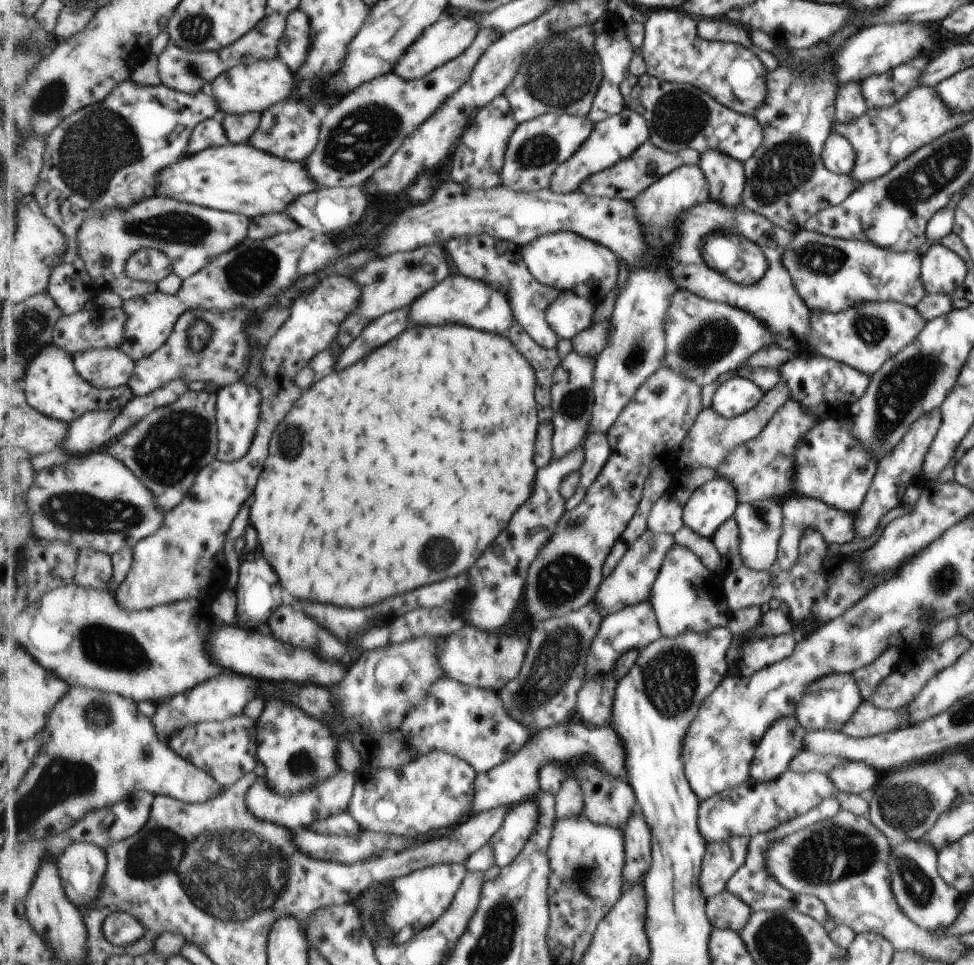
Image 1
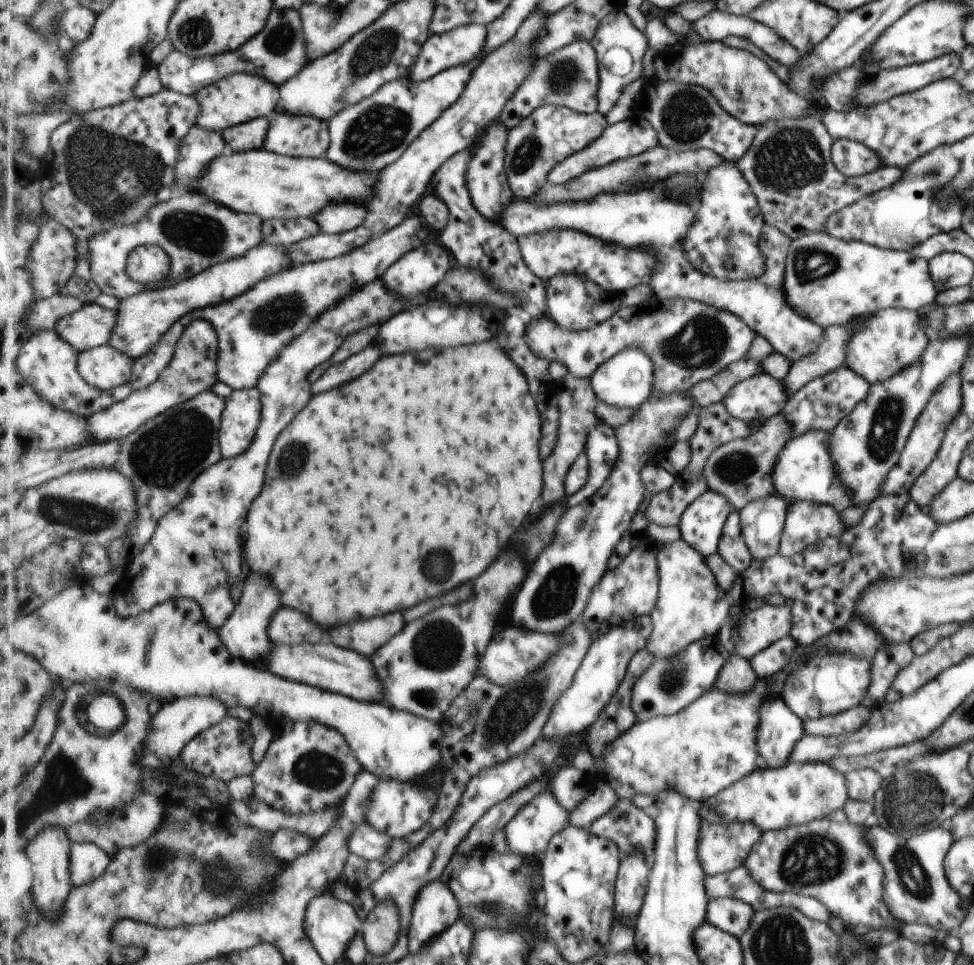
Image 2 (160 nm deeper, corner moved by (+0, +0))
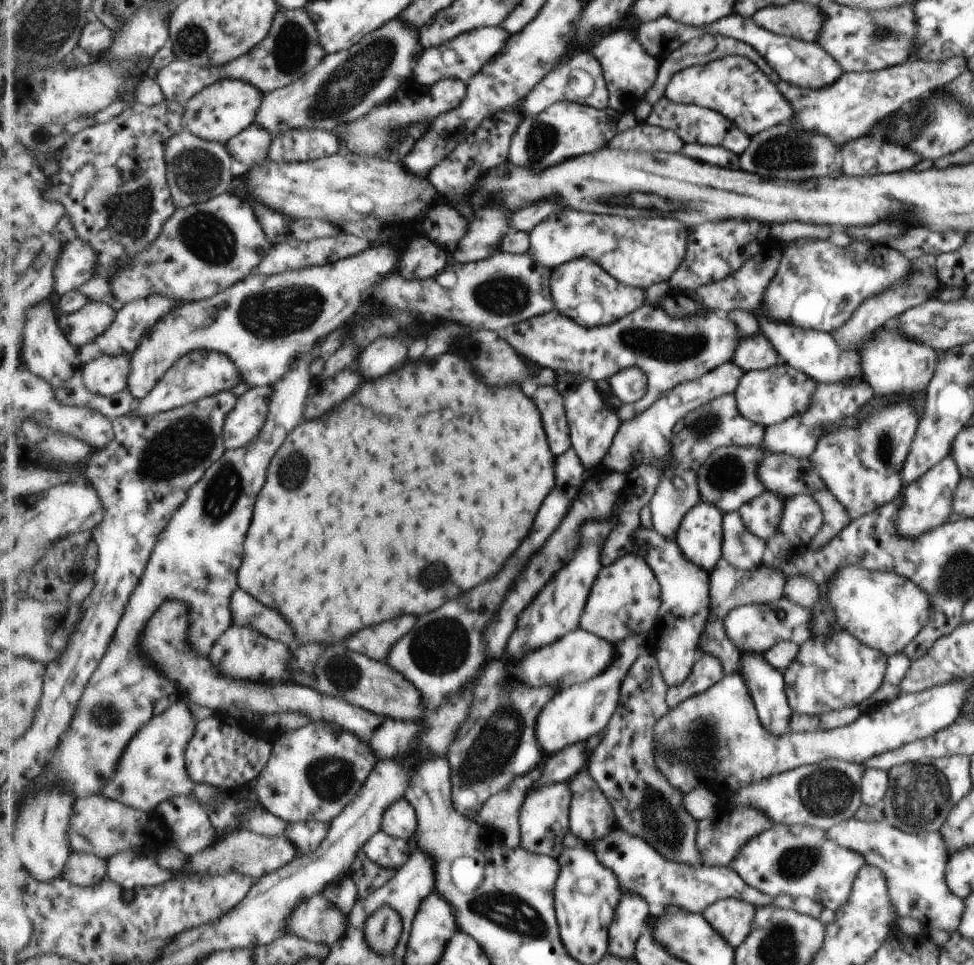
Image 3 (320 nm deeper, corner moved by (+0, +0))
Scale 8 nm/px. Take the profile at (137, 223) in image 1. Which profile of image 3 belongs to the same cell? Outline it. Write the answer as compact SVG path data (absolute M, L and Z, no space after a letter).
M226 192L210 198L207 202L178 208L164 224L163 232L149 249L128 259L127 263L118 263L118 270L112 278L112 289L116 298L125 305L155 295L169 297L179 303L208 299L247 279L274 246L252 204L233 192Z

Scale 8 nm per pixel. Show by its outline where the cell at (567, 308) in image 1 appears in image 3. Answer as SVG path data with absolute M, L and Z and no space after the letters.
M588 258L571 259L552 274L552 293L556 308L584 327L602 327L613 324L634 313L646 304L647 289L619 282L596 261Z

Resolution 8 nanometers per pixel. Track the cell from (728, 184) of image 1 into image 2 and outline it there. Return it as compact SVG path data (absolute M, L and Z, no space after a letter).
M723 161L703 176L703 190L699 208L681 242L681 250L689 266L698 273L719 280L747 280L759 276L764 269L758 249L764 220L761 218L747 181L732 162Z

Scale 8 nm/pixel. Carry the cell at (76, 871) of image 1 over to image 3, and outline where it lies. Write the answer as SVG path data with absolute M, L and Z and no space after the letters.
M72 853L63 877L83 890L90 889L109 879L108 862L93 854Z

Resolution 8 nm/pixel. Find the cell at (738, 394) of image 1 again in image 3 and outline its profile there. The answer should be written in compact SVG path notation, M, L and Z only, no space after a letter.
M779 361L775 366L763 370L747 371L741 375L733 394L736 396L736 407L747 420L768 428L775 423L781 423L792 416L805 412L816 384L817 382L804 372Z

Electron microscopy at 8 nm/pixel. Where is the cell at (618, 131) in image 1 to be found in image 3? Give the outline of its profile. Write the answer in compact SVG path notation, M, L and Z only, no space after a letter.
M640 121L632 129L617 133L609 147L648 153L659 151L681 153L684 144L685 142L680 139L680 136L673 131Z

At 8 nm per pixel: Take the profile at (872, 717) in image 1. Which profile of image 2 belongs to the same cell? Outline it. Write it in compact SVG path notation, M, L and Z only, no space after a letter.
M859 704L837 715L803 721L804 734L813 736L839 736L856 731L869 716L870 710Z

